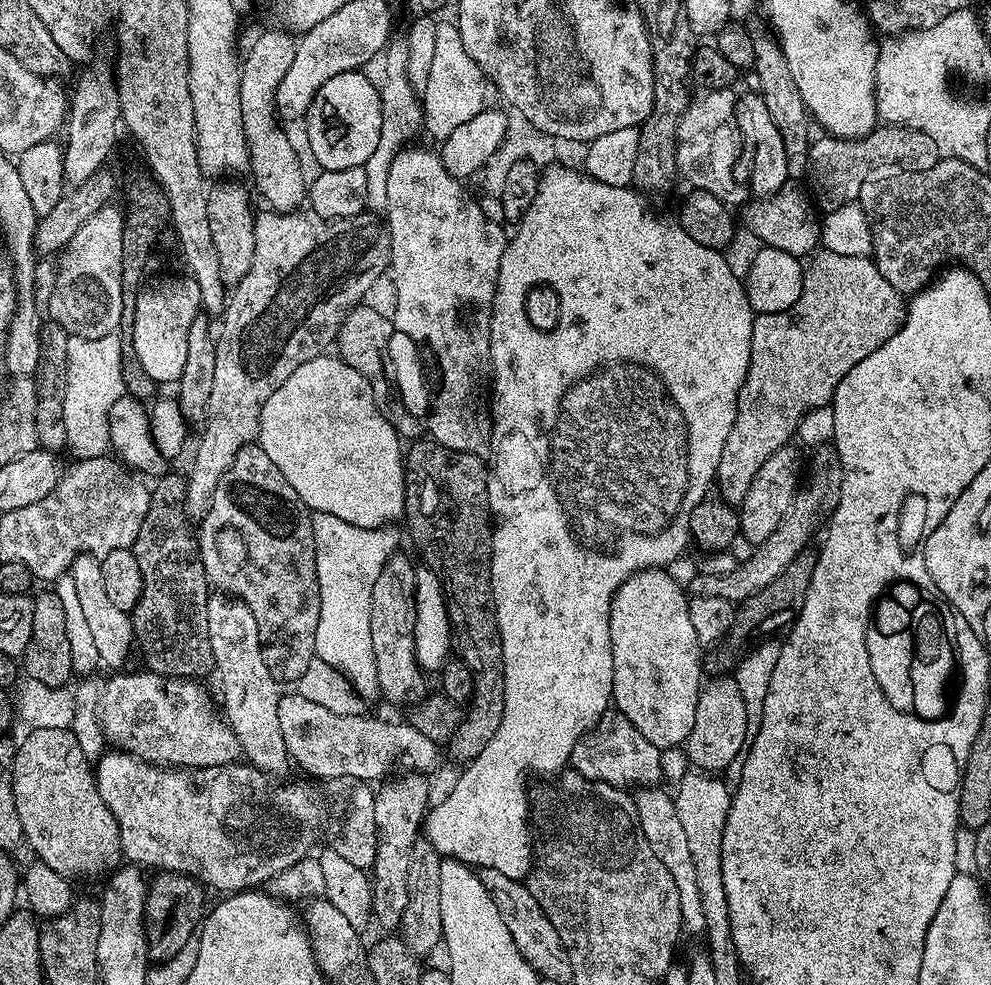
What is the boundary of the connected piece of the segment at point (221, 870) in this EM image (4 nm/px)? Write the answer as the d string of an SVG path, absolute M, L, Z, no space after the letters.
M108 750L95 761L94 775L102 802L118 822L125 861L145 869L193 876L219 894L259 889L300 859L308 858L320 836L324 812L326 816L325 805L320 805L320 796L310 785L284 784L288 782L268 776L247 762L177 770L147 764L128 752Z

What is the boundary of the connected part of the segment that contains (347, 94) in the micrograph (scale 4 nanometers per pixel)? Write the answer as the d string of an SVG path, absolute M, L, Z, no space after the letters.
M357 70L330 78L330 82L326 82L326 86L322 86L318 94L314 94L312 105L308 107L308 148L312 151L313 158L321 164L319 167L323 171L363 168L378 146L378 134L382 134L382 102L374 80L363 76L364 74Z

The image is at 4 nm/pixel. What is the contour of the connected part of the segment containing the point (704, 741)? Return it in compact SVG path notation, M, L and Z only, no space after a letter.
M728 674L709 679L701 687L700 697L698 698L698 710L694 714L694 730L690 730L686 741L689 765L702 773L720 774L734 762L736 755L745 751L745 748L746 706L742 703L742 693L738 690L735 679Z

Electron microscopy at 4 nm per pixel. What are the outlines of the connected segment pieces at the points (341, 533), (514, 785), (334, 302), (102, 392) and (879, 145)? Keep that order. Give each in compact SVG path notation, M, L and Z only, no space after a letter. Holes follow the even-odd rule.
M312 512L316 547L316 573L320 591L320 617L314 634L315 657L340 671L365 702L380 696L378 666L374 664L374 645L370 642L370 598L374 582L382 574L389 556L397 547L396 536L387 527L359 528L336 520L325 512Z
M549 166L545 167L540 174L540 185L534 194L534 202L530 202L530 206L524 211L524 216L518 222L520 228L515 233L511 233L506 250L502 254L502 266L498 266L498 286L494 294L494 302L492 303L492 317L490 318L490 358L492 359L492 379L490 381L490 407L492 409L492 451L486 457L488 466L488 505L494 517L494 527L492 529L492 601L496 607L496 617L498 618L498 630L502 638L502 658L504 659L504 705L502 706L502 722L498 722L498 730L494 734L494 738L490 738L489 744L486 745L486 750L482 750L482 754L478 754L478 758L467 761L464 773L457 778L452 784L452 789L445 794L444 800L440 800L429 807L422 825L423 839L429 840L434 846L434 850L440 852L441 859L440 865L442 866L442 882L440 884L441 901L442 901L442 930L444 931L444 938L442 941L443 947L448 947L448 961L447 967L451 968L529 968L528 961L522 958L522 954L518 950L518 946L514 946L514 938L510 938L510 930L506 930L506 922L502 922L502 914L498 914L498 906L494 906L494 898L490 898L490 894L486 890L486 886L482 886L477 869L489 868L490 870L498 870L502 874L506 874L506 878L514 878L515 880L523 881L528 873L532 870L532 861L534 859L534 832L530 827L530 796L528 800L528 788L524 783L528 780L528 775L531 772L560 772L571 761L575 751L576 744L585 736L590 728L600 720L605 712L609 711L610 705L613 703L612 699L612 683L614 682L614 658L612 657L612 647L610 646L610 606L612 605L612 595L617 592L620 587L628 581L628 577L641 572L644 568L664 568L665 566L672 566L676 559L684 552L684 547L689 547L690 544L690 514L694 510L694 506L698 506L700 500L705 499L708 487L713 487L716 478L716 467L722 458L722 446L726 442L726 434L730 434L730 426L734 426L734 418L736 417L736 403L738 402L738 394L742 382L746 378L746 370L750 366L750 342L752 341L752 321L754 313L750 302L748 301L748 294L744 291L744 280L741 277L736 277L734 269L728 265L728 260L724 257L723 251L715 248L707 248L702 246L702 242L694 242L694 238L690 238L690 234L686 234L686 230L682 230L682 226L675 220L667 220L664 216L655 216L654 213L648 209L648 204L644 200L645 197L641 195L635 187L627 186L624 188L615 188L614 186L606 185L605 182L596 181L592 176L585 174L583 171L577 170L575 167L567 166ZM537 284L546 284L553 288L561 300L561 318L557 325L548 332L543 332L540 329L535 329L526 318L526 294L532 287ZM464 864L476 864L477 868L467 868Z
M264 210L264 213L257 215L252 222L254 230L254 262L250 262L250 270L246 270L246 274L234 285L233 294L227 301L220 332L215 337L216 353L214 354L214 386L210 389L210 402L202 417L204 423L204 433L200 436L200 441L196 444L196 453L192 456L192 469L186 472L186 510L189 517L193 521L199 522L204 519L204 515L208 512L210 502L214 498L214 490L218 490L218 482L222 482L222 474L226 474L226 470L230 470L230 466L234 466L234 458L238 458L238 450L242 450L248 444L257 443L260 435L260 419L262 418L262 406L266 406L266 398L270 398L270 394L274 394L274 390L278 390L278 386L282 386L282 382L286 382L286 378L290 378L290 374L294 374L294 370L298 370L298 366L302 366L302 362L312 360L315 356L321 355L325 350L337 343L340 327L342 322L348 316L353 308L361 303L360 300L372 287L376 284L376 279L380 275L387 273L390 268L392 259L392 251L390 250L390 238L388 237L388 229L385 221L375 216L372 210L365 210L359 216L351 216L345 220L324 220L317 212L311 210L297 210L294 212L274 212Z
M68 342L66 403L62 418L66 422L67 451L79 460L89 460L109 451L108 419L111 407L125 395L122 346L120 344L75 344Z
M884 124L873 128L870 134L866 134L861 140L837 140L835 136L827 134L821 135L821 140L813 139L809 143L806 153L808 160L808 184L812 187L810 191L811 199L815 207L821 213L838 210L838 206L846 206L859 201L861 190L865 189L866 183L871 177L870 170L880 166L896 165L896 168L907 172L917 172L918 170L930 170L942 157L938 152L938 147L929 135L920 130L900 127L894 124Z

